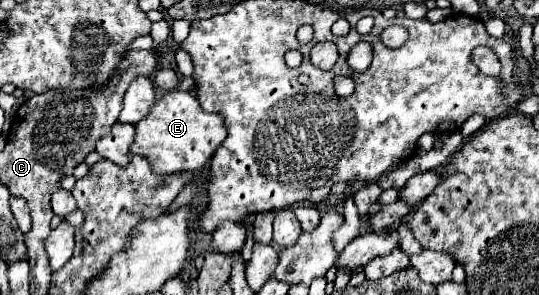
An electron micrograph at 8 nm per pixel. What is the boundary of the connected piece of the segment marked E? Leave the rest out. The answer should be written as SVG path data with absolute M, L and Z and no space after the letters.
M172 90L152 106L152 112L148 112L140 124L136 124L136 138L130 144L130 152L146 158L156 174L196 172L212 158L216 148L226 140L226 134L220 114L204 112L190 92Z

